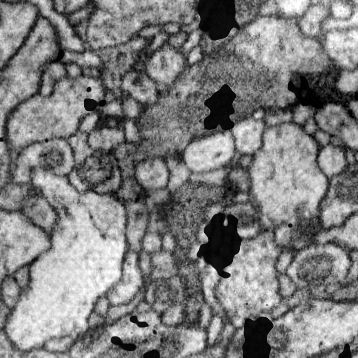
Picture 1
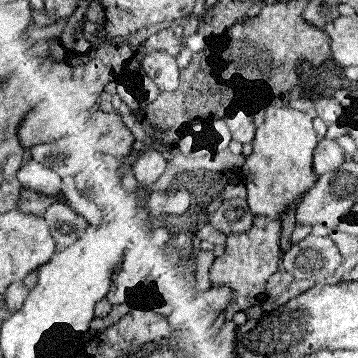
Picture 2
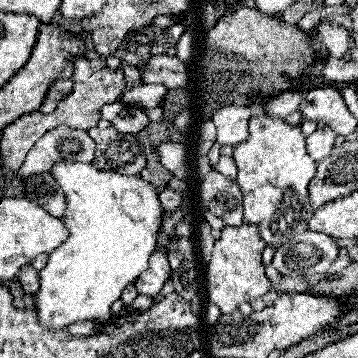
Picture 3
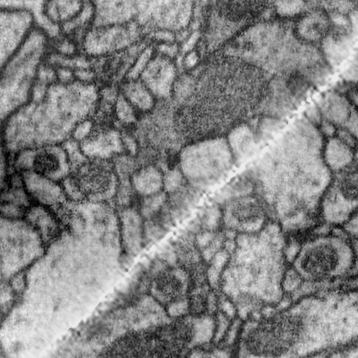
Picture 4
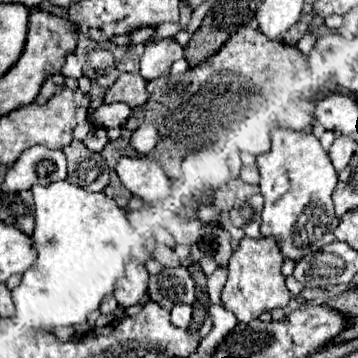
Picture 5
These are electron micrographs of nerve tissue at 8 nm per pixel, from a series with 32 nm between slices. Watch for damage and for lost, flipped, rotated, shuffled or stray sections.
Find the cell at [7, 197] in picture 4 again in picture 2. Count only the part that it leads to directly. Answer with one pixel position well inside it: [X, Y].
[36, 204]

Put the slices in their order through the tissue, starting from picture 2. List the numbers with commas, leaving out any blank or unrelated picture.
2, 4, 1, 3, 5

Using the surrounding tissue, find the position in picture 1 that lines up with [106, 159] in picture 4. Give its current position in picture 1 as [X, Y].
[112, 152]

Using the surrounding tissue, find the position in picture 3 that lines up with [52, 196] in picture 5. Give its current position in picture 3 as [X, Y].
[79, 177]

